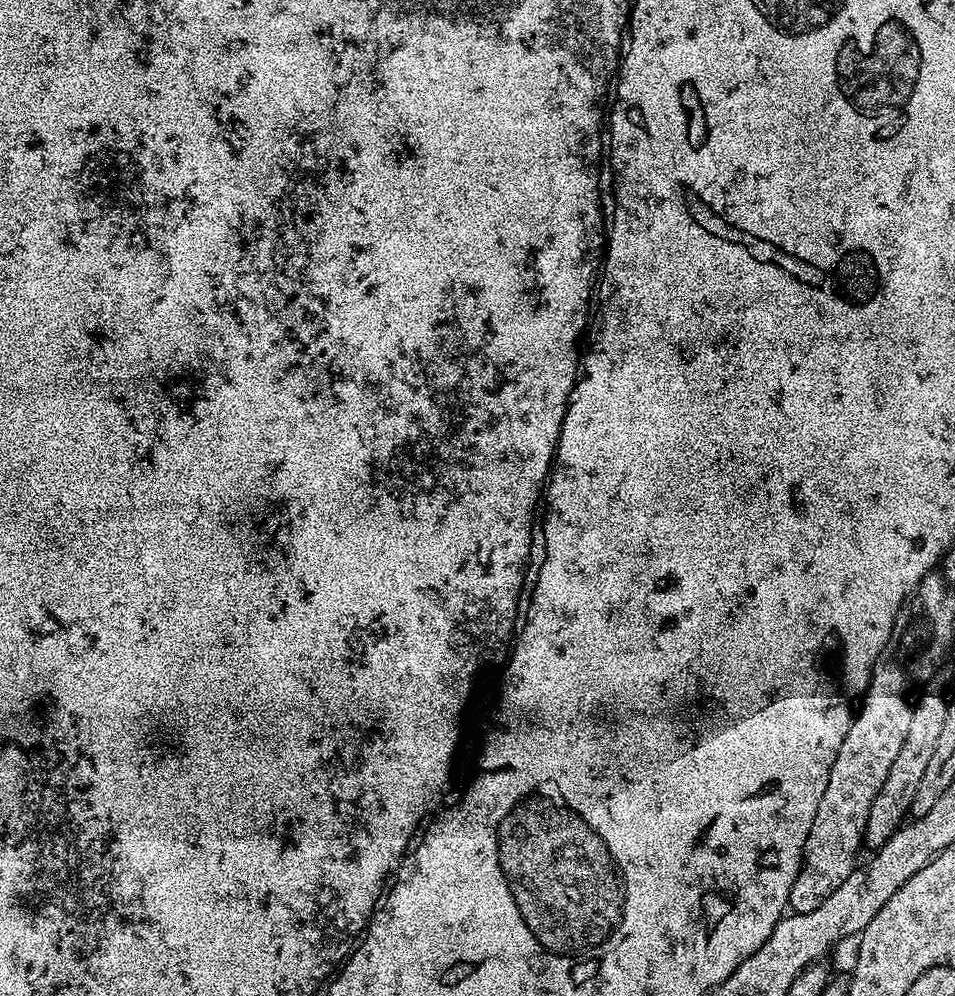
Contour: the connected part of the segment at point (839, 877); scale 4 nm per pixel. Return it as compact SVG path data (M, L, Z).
M907 699L902 702L896 702L896 700L862 700L858 711L853 715L850 730L846 734L846 738L842 738L842 750L838 750L838 758L834 758L834 766L830 770L830 778L826 782L826 790L822 793L822 802L818 802L818 814L814 814L814 826L810 826L810 834L806 838L804 861L800 864L800 873L790 890L790 898L788 899L792 912L818 910L818 906L822 906L822 902L826 902L826 898L830 898L830 894L834 893L834 890L837 890L838 886L841 886L852 870L857 867L858 860L856 860L856 855L859 854L860 848L862 849L866 818L870 814L870 802L874 802L874 794L878 794L878 790L882 790L882 782L886 782L886 774L890 774L890 765L893 764L894 757L898 755L898 750L902 750L902 742L906 742L906 726L910 724L911 713L912 708Z

